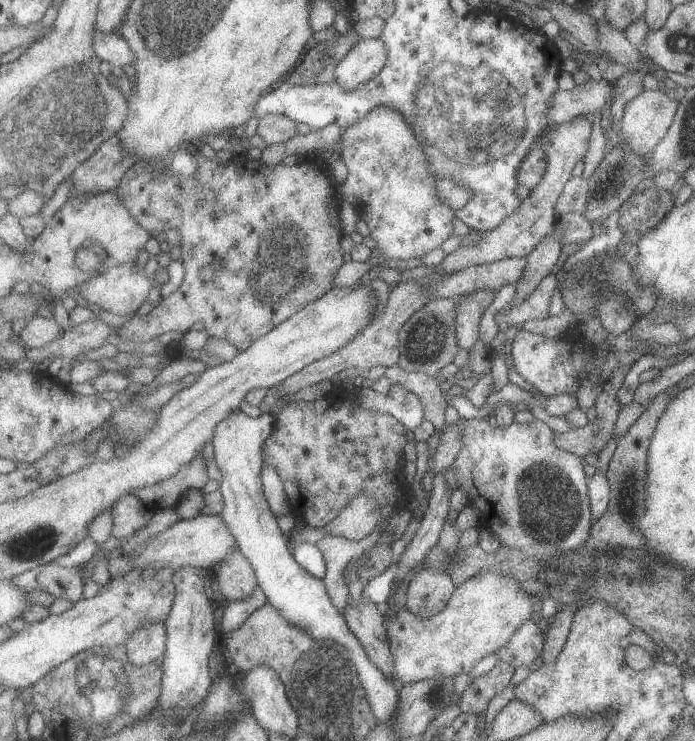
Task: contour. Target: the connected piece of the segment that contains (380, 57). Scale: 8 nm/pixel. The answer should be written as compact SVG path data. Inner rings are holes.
M380 37L363 39L335 70L335 82L345 90L355 90L383 72L385 66L387 44Z

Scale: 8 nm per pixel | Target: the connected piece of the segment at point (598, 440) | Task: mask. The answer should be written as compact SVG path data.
M617 368L609 374L604 390L599 392L594 402L596 416L583 427L571 427L568 432L552 433L555 446L567 450L577 457L584 458L592 453L597 456L613 434L613 426L620 405L614 395L623 383L627 368Z

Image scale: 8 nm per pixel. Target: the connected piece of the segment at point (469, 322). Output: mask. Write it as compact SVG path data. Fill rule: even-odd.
M479 290L465 295L457 306L457 336L460 348L469 353L479 342L481 322L485 311L495 300L496 290Z

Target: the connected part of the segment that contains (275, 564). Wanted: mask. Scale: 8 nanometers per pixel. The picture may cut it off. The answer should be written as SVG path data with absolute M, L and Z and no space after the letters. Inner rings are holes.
M235 410L229 418L217 424L213 434L215 462L222 473L220 490L224 497L223 520L237 538L239 548L251 561L258 576L258 582L267 594L268 602L271 602L279 614L293 626L305 630L317 640L335 640L341 646L345 646L351 654L351 660L357 666L361 682L367 692L367 698L371 702L377 723L393 724L397 710L399 710L400 686L393 684L377 666L354 631L349 628L346 616L333 604L329 596L325 580L315 578L309 574L300 562L297 562L294 554L289 550L289 538L279 528L277 516L269 504L264 489L262 472L264 469L263 448L265 441L272 436L276 429L276 417L271 413L259 413L258 416Z

